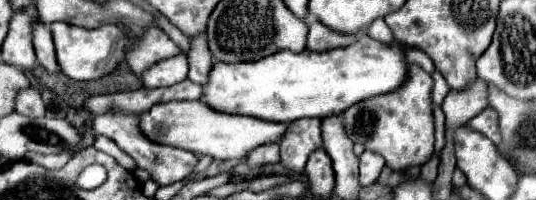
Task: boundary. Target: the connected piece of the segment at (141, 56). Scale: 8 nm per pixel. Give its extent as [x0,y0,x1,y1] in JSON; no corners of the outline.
[125,30,183,78]

